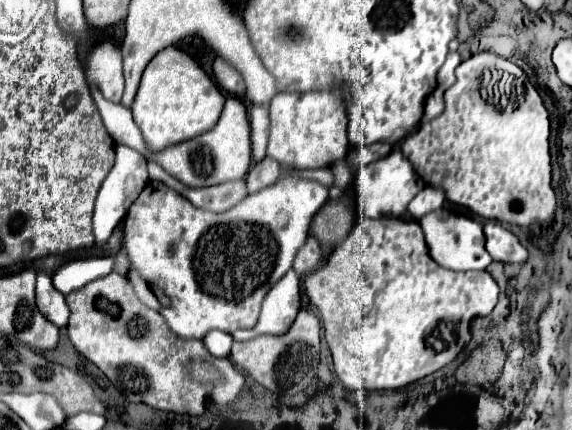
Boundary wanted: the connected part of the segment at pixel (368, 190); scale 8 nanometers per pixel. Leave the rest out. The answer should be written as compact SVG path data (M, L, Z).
M393 149L387 157L377 159L375 163L369 163L357 171L357 191L361 197L361 213L365 217L401 217L407 211L407 203L415 197L415 193L419 193L419 177L407 157L399 149Z

